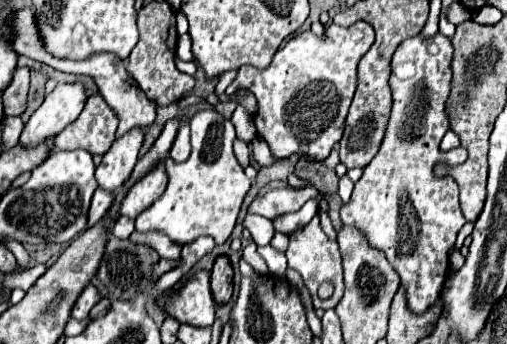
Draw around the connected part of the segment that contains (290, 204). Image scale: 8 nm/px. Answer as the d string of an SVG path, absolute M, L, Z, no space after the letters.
M306 186L304 189L292 189L292 187L284 187L284 189L276 189L276 191L268 191L264 197L256 197L252 201L252 205L248 207L248 213L258 213L266 219L274 219L276 215L282 213L294 213L298 211L309 199L318 199L320 209L328 213L328 201L324 199L324 195L320 193L314 186Z

